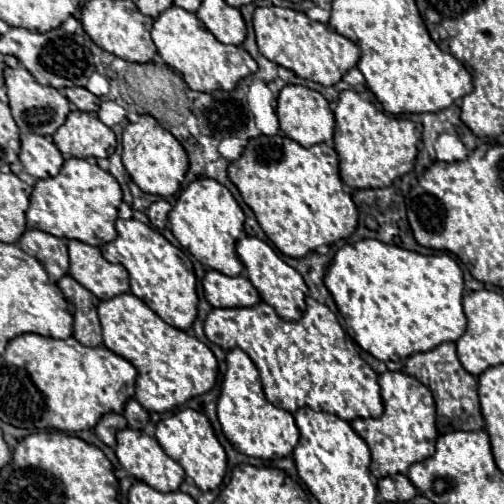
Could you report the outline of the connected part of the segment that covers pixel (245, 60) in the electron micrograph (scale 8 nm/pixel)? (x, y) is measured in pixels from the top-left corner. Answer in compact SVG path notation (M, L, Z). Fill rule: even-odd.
M177 5L169 7L155 19L151 37L157 45L157 53L161 55L161 59L171 69L179 71L193 91L231 91L235 89L235 85L239 85L241 79L257 73L259 69L255 59L243 47L219 43L195 13L189 13Z

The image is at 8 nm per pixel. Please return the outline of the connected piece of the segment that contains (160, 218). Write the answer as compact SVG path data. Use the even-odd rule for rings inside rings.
M161 199L161 201L151 203L151 207L147 209L147 217L149 217L149 221L151 221L153 227L163 229L163 227L167 225L167 215L169 215L169 211L171 211L171 205Z

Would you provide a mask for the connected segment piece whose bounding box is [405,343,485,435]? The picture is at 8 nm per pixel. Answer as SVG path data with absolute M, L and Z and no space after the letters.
M441 343L439 347L427 353L415 353L405 359L405 373L419 379L425 387L431 389L437 405L437 429L441 435L451 431L477 431L485 429L485 421L479 407L477 395L477 377L463 369L457 357L455 343Z

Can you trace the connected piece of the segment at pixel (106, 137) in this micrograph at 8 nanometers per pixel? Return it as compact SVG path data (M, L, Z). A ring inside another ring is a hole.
M71 111L67 121L53 135L57 149L71 157L109 157L115 151L115 133L99 117L83 111Z

